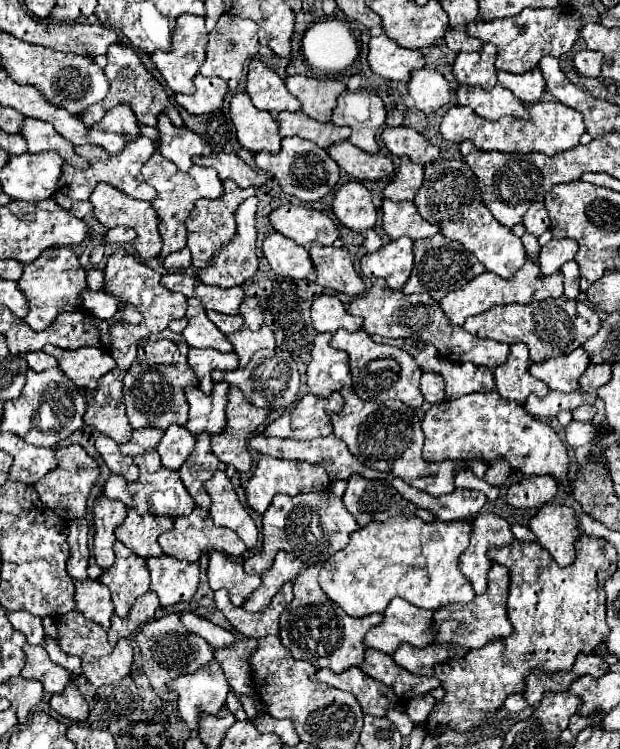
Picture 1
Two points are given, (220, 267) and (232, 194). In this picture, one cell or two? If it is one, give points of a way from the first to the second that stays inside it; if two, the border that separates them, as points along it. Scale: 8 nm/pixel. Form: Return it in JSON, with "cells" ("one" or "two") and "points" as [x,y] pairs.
{"cells":"two","points":[[198,270],[200,268],[207,268],[214,254],[224,248],[229,241],[232,241],[236,233],[236,210],[243,201],[256,196]]}

